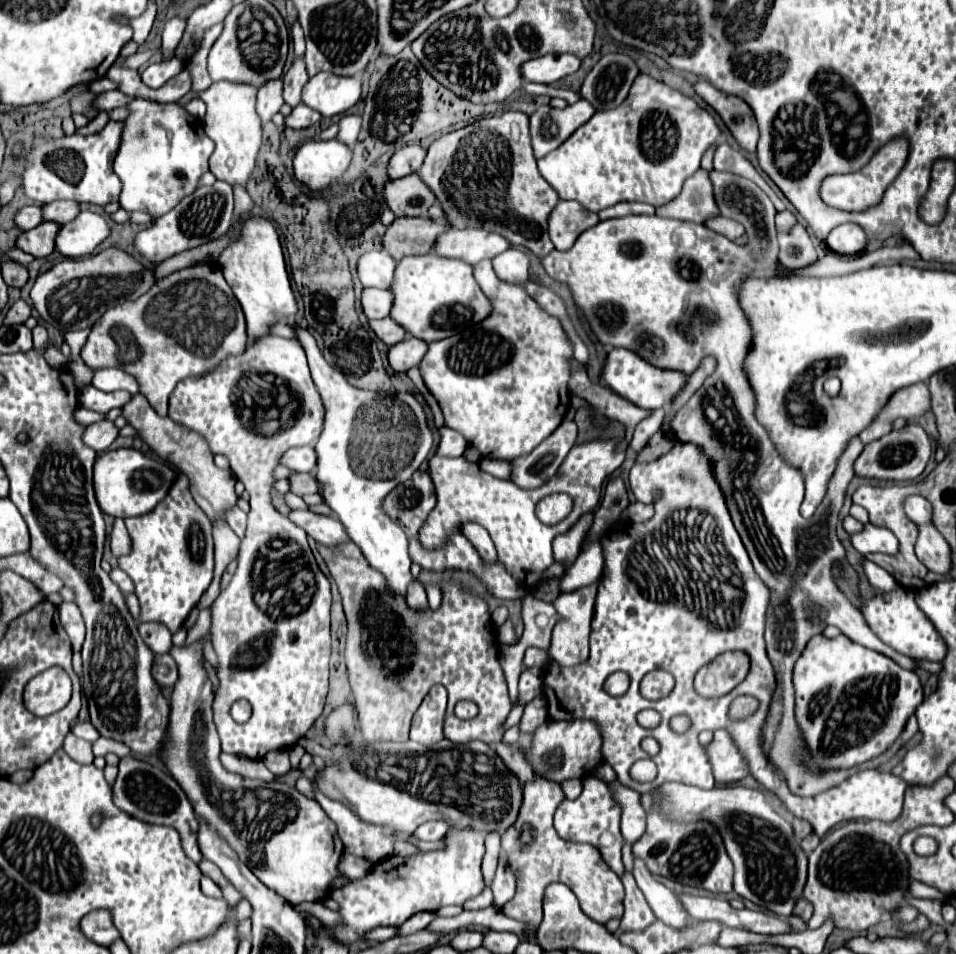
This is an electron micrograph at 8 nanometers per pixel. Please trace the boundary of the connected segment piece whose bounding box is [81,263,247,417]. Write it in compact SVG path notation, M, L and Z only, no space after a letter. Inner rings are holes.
M205 263L167 275L137 301L111 307L91 327L87 343L81 349L81 359L93 371L101 367L121 367L131 373L139 381L141 393L149 399L151 407L161 417L167 417L169 395L179 381L209 373L229 355L243 353L245 345L247 333L241 305L221 269L215 263ZM119 329L129 331L135 339L137 357L131 363L119 355L121 345L115 337Z

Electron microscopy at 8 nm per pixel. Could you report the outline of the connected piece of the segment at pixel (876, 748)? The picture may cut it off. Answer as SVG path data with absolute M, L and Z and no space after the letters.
M823 635L813 637L795 663L793 683L797 699L795 715L811 749L811 763L819 769L853 767L877 757L897 739L897 735L905 727L905 721L923 701L923 687L913 671L899 667L895 661L877 651L853 643L845 635L839 635L835 639L827 639Z

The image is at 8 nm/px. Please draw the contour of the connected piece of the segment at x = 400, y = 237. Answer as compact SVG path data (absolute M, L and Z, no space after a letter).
M397 217L383 237L383 247L395 261L407 255L425 255L447 229L447 221L441 225L431 217Z

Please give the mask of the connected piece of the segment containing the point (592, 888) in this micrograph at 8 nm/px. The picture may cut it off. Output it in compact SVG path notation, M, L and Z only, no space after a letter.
M533 771L533 779L527 781L525 789L523 789L523 805L521 805L521 811L519 811L519 819L515 821L515 825L511 825L501 835L501 847L503 847L511 867L515 869L515 875L517 875L517 893L509 903L505 903L501 907L501 911L507 917L513 917L521 923L527 921L527 923L539 925L541 923L541 901L543 901L545 887L549 883L565 883L573 893L577 893L577 901L581 905L581 911L587 917L591 917L593 921L605 923L613 917L621 917L623 915L623 885L621 885L621 879L605 865L605 861L601 859L599 849L595 849L593 845L587 845L587 843L565 841L557 835L557 831L553 827L553 813L555 813L555 809L559 807L559 803L563 799L565 799L565 793L563 793L559 783L555 783L547 777L541 777L539 773Z

